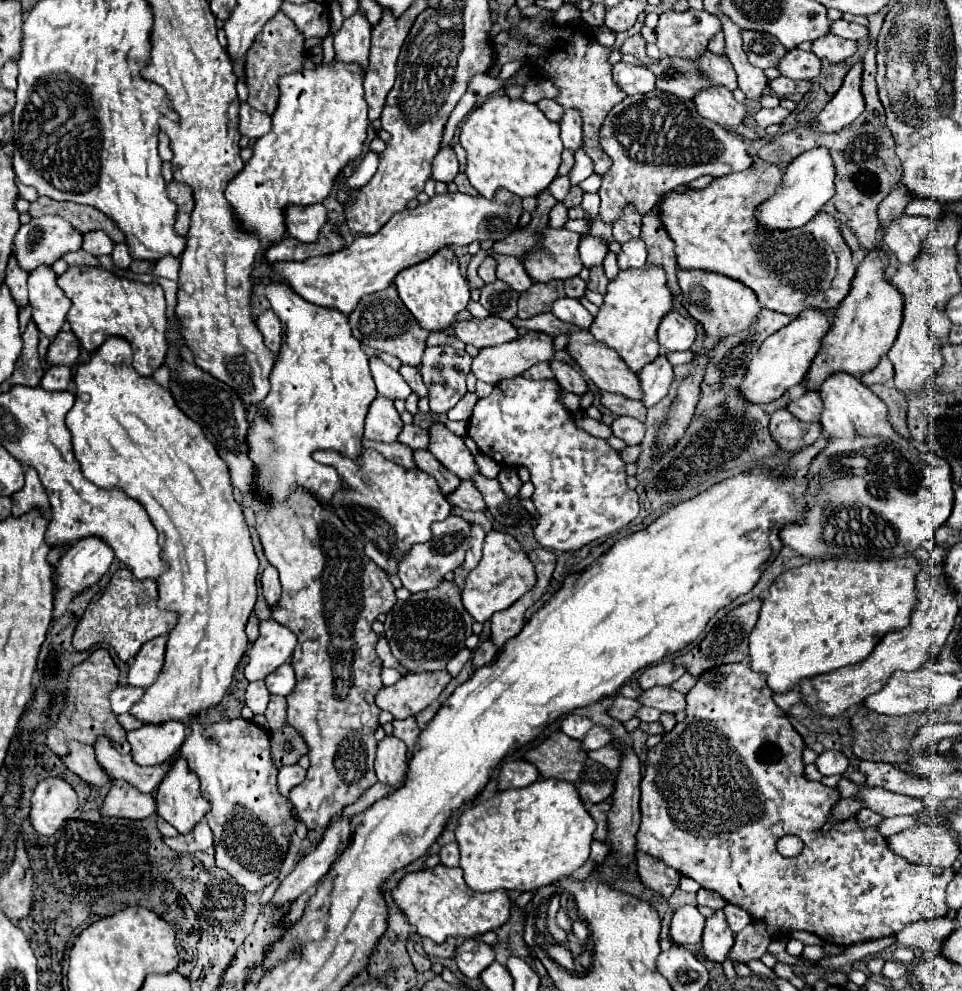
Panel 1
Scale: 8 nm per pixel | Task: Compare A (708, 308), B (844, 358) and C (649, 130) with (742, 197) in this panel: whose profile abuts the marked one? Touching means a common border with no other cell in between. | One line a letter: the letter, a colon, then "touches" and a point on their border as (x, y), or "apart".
A: touches (727, 277)
B: touches (849, 288)
C: touches (736, 171)

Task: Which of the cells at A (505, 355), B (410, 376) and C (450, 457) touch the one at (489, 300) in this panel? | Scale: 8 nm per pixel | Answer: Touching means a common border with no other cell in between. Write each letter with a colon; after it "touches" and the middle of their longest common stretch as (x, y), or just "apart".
A: apart
B: apart
C: apart

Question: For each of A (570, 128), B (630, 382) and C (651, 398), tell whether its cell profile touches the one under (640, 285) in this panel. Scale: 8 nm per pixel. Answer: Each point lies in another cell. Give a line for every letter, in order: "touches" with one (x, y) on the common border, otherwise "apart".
A: apart
B: touches (614, 350)
C: touches (649, 362)

